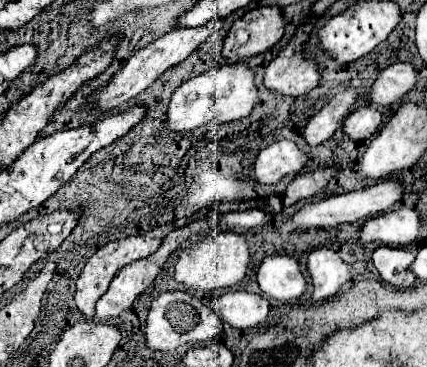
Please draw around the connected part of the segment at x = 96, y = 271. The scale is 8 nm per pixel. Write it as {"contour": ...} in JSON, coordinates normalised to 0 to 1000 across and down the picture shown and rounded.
{"contour":[[[417,597],[417,602],[407,602],[407,608],[389,608],[389,613],[379,613],[379,619],[365,619],[365,624],[347,629],[347,635],[337,635],[337,640],[258,657],[258,662],[248,662],[244,673],[234,673],[234,678],[206,706],[206,717],[197,722],[197,733],[192,733],[192,744],[187,744],[187,755],[183,755],[183,766],[178,766],[178,804],[173,804],[173,809],[178,809],[183,842],[187,842],[206,869],[215,869],[215,864],[220,864],[220,831],[225,831],[225,820],[248,798],[248,787],[253,787],[258,766],[267,760],[267,749],[272,749],[295,717],[309,717],[309,711],[319,711],[319,706],[333,706],[333,700],[356,695],[356,689],[375,673],[375,662],[379,662],[379,651],[389,646],[389,635],[398,635],[403,624],[426,619],[426,613],[436,613],[436,608],[440,608],[436,597]]]}

